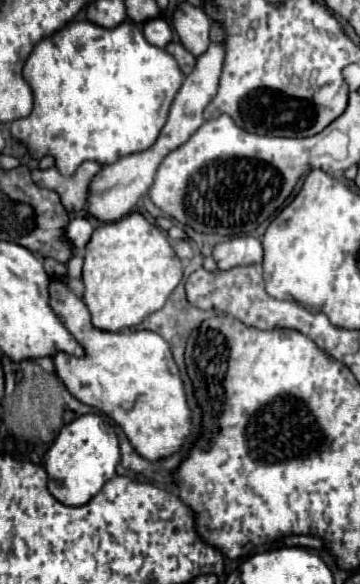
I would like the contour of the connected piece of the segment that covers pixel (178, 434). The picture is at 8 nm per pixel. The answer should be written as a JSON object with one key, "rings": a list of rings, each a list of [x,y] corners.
{"rings":[[[52,282],[50,294],[52,310],[86,350],[86,356],[82,358],[62,352],[54,356],[58,376],[68,392],[116,420],[136,452],[146,460],[156,462],[178,452],[192,432],[192,412],[186,402],[184,382],[172,358],[170,344],[150,330],[130,334],[98,330],[90,322],[86,304],[68,286],[56,286],[56,282]]]}

